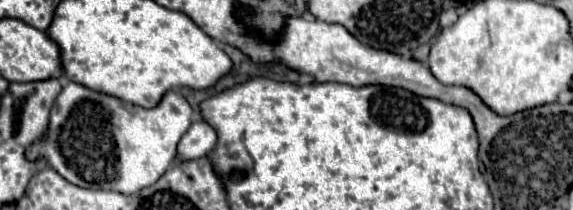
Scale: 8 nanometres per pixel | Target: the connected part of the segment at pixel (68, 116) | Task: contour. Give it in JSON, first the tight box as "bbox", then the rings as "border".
{"bbox":[26,82,192,194],"border":[[[68,82],[52,106],[46,136],[26,150],[26,158],[46,158],[62,178],[80,188],[138,194],[168,170],[176,158],[176,144],[190,124],[192,108],[174,90],[168,90],[154,108],[146,110]]]}

